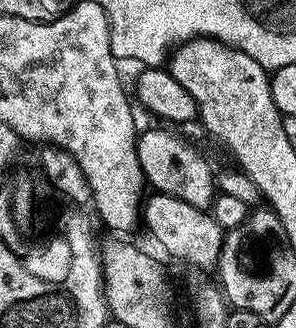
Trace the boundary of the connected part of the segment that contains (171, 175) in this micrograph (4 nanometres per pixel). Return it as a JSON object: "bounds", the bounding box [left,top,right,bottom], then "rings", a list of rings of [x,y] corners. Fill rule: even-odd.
{"bounds":[137,126,215,209],"rings":[[[165,126],[149,128],[137,138],[137,154],[139,166],[145,175],[146,185],[154,193],[162,192],[171,198],[179,198],[190,206],[212,209],[215,195],[215,168],[205,161],[205,156],[193,144],[188,144],[181,136]],[[166,128],[166,129],[165,129]]]}

